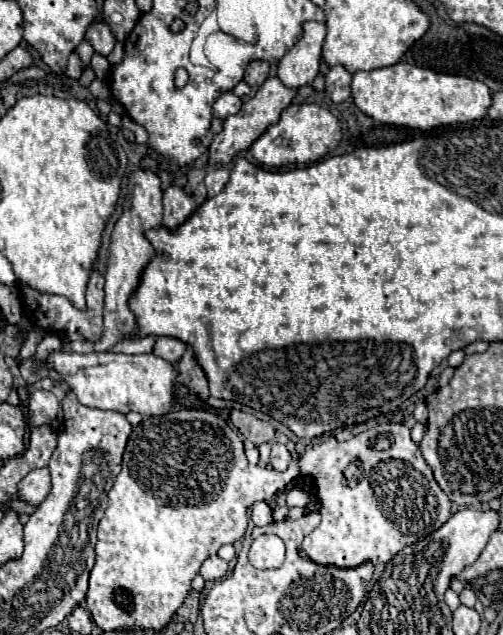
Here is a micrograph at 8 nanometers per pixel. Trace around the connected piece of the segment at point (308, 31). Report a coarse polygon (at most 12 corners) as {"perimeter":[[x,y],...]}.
{"perimeter":[[325,23],[303,37],[279,61],[277,77],[299,89],[319,73]]}

